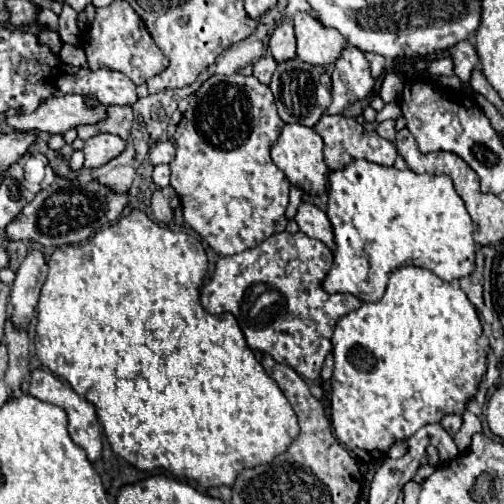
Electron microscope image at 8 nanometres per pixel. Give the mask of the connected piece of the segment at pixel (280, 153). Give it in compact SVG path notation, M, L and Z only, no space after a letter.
M286 125L282 129L282 135L278 137L276 145L272 147L272 161L274 165L284 171L284 175L288 177L288 181L302 189L304 193L310 195L320 195L326 191L326 177L330 173L328 165L324 163L324 155L322 155L322 139L320 135L310 129L310 127L302 127L302 125Z

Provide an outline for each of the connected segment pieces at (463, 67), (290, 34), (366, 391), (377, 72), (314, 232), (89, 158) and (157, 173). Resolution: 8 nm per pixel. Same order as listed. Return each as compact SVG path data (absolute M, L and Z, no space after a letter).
M460 41L450 49L452 61L454 61L454 73L462 83L468 83L472 77L472 71L478 67L478 53L476 47L470 41Z
M282 21L276 25L276 29L270 35L268 49L278 63L296 57L296 37L294 37L294 27L290 21Z
M402 267L402 269L396 269L390 275L388 289L386 289L384 297L378 303L362 303L360 309L344 315L336 323L336 329L334 329L334 335L332 335L334 373L332 373L332 397L330 397L332 413L330 413L330 417L332 417L332 427L334 427L334 433L336 433L338 441L344 443L348 447L348 451L356 459L360 459L360 461L376 461L382 455L386 455L390 445L394 445L396 441L408 439L420 427L424 427L428 423L438 423L448 413L462 415L466 411L466 403L476 395L478 383L482 381L482 377L486 373L486 351L478 345L480 335L482 335L482 325L480 325L480 317L476 313L476 307L468 301L466 293L458 285L442 281L432 271L422 269L422 267Z
M366 53L366 59L370 63L372 77L374 79L380 79L384 75L384 57L382 55L376 55L376 53Z
M302 203L298 207L298 213L296 213L294 221L298 223L300 231L304 231L308 237L314 237L314 239L322 241L330 251L336 251L336 243L334 243L334 233L332 233L330 219L316 205Z
M96 135L92 139L86 141L84 145L84 155L86 155L86 161L84 161L84 167L100 167L108 161L112 161L114 157L118 157L122 151L124 151L126 143L118 137L118 135Z
M156 165L156 167L154 167L154 173L152 173L152 181L154 181L158 187L170 185L170 167L168 167L168 165Z

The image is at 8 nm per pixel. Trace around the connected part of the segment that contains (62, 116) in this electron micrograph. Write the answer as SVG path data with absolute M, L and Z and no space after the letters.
M66 95L64 99L48 99L48 103L42 103L34 113L28 115L8 111L6 123L20 131L48 131L64 135L68 129L92 125L104 121L106 117L108 113L102 103L88 105L80 95Z

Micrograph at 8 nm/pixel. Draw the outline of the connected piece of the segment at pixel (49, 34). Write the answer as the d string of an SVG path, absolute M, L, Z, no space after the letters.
M52 29L40 31L40 41L42 43L48 43L52 47L52 51L56 51L56 53L62 49L62 39L60 39L58 31L52 31Z

